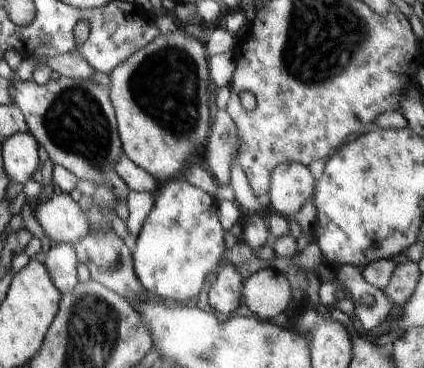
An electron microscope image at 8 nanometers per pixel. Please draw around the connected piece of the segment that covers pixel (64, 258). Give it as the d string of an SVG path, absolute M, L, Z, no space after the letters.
M57 244L55 247L47 248L40 257L51 276L53 285L62 295L77 287L78 259L71 244Z

